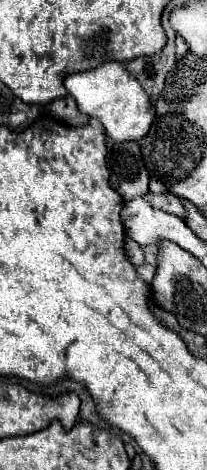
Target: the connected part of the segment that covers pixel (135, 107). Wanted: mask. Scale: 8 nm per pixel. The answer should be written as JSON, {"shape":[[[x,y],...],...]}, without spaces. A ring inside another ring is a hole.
{"shape":[[[114,61],[108,65],[100,65],[100,69],[68,75],[64,79],[64,87],[76,99],[78,111],[98,119],[104,125],[106,135],[114,143],[140,141],[148,133],[154,121],[154,109],[150,97],[144,93],[140,83],[128,75],[122,63]]]}

